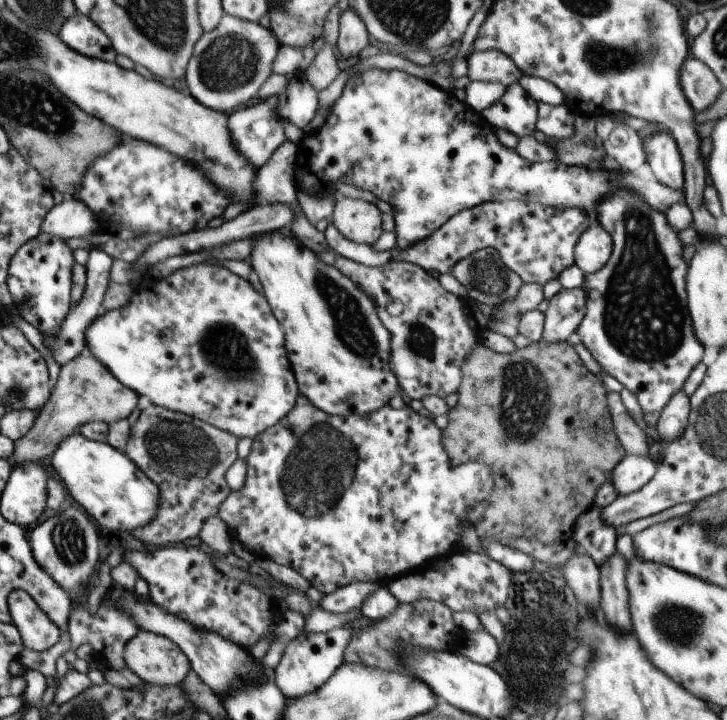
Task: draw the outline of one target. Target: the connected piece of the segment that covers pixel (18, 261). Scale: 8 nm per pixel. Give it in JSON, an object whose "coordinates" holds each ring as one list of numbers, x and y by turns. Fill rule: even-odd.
{"coordinates":[[48,232,40,233,36,240,28,241,24,248,19,248,11,260,7,286,18,314,26,322,48,336,56,336,64,318,71,308,70,288,72,286,72,266,75,260,73,250,65,240,52,236]]}

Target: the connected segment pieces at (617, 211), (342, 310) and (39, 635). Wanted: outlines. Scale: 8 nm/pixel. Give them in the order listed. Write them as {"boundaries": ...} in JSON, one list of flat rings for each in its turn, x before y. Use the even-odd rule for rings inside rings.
{"boundaries":[[[626,188,604,196,596,206,598,224,610,234,613,249,608,262,591,275,585,275,586,312,575,338,588,348,594,360,632,394,636,394,647,426,657,426,662,410,676,392,680,392,689,373,700,364,704,346,694,336,693,322,687,306,686,274,682,242,666,220,664,212,652,210,642,198]],[[279,230,258,234,258,240,256,240,254,248,252,248,252,254,250,254,248,263,251,268,254,269,254,272,258,274,260,284,262,284,264,289,264,296,274,316,276,316,276,320,279,320,282,325,285,334,287,357,291,364,292,372,295,375,299,392,306,396,316,408,320,408,328,414,343,417,350,414,364,416,386,406,386,404,389,404,390,399,394,398,394,395,399,394,398,390,400,390,400,385,398,384,398,379,389,365,391,351,390,332,388,332,382,322,380,322,373,299,370,298,366,292,362,292,348,276,344,276,336,266,330,266,330,264,322,262,322,260,318,258,318,253,315,253,308,242,303,242,292,233,286,236]],[[12,591,9,599,12,623,22,634,24,646,38,652,52,648,60,636,58,624,40,610,28,592]]]}

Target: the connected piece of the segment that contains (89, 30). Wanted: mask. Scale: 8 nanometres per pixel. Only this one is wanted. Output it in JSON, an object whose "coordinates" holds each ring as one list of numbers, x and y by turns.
{"coordinates":[[77,13,63,24,59,37,72,50,88,58,114,63,118,55,106,33,82,13]]}

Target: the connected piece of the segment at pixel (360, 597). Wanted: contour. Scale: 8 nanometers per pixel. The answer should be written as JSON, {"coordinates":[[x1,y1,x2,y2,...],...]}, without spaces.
{"coordinates":[[354,581,342,588,338,588,332,594,322,596,319,604,325,611,350,612,350,610,361,610,364,598,368,598,374,590,382,588,378,582]]}

